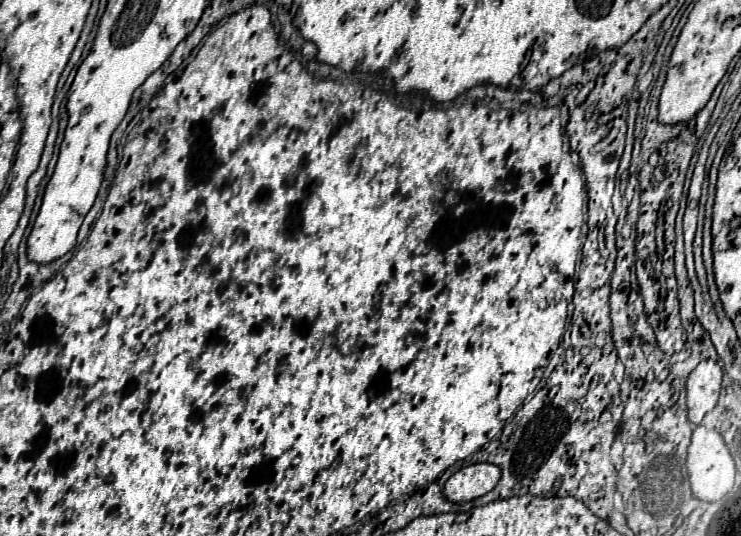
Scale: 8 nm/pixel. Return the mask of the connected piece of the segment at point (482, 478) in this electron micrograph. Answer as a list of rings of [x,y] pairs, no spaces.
[[[479,462],[457,470],[445,482],[445,496],[451,502],[467,502],[475,500],[487,492],[491,492],[501,478],[501,468],[489,462]]]

